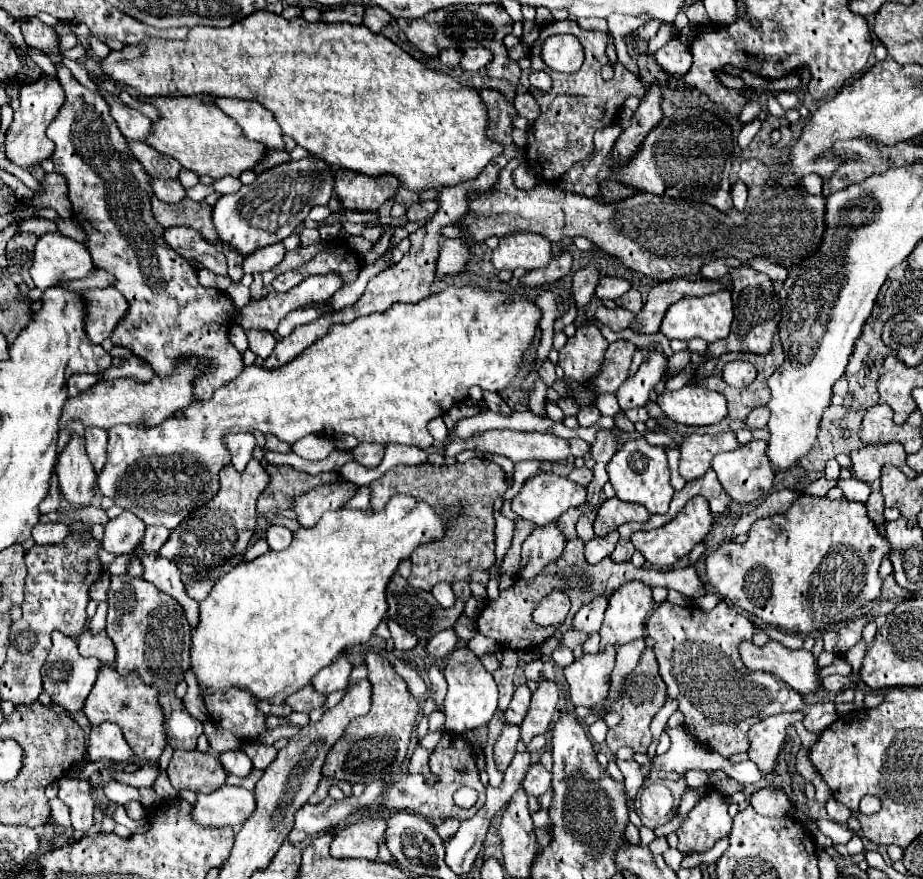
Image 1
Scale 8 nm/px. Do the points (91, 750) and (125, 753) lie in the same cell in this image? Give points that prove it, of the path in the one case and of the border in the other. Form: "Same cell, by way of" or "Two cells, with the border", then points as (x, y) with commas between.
Same cell, by way of (108, 752)

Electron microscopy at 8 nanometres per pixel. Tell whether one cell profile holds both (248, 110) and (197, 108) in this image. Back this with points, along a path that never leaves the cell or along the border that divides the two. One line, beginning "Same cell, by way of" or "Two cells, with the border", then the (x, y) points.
Two cells, with the border (215, 103), (228, 117), (232, 117), (238, 123), (242, 128), (243, 134), (248, 139), (258, 141), (258, 143), (264, 144), (267, 148)

